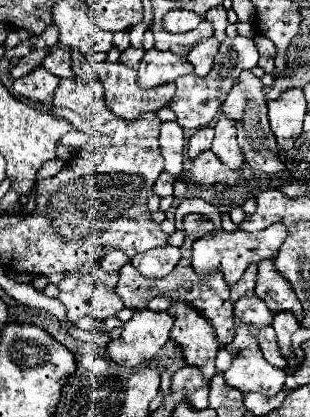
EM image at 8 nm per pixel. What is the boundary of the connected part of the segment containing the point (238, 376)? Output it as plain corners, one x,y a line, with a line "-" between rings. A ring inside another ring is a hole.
244,295
234,305
234,319
236,319
236,337
230,343
234,361
232,361
230,369
224,373
226,383
230,387
240,389
242,393
258,391
258,393
264,393
268,397
274,397
276,393
282,391
284,381
286,381
288,375
286,375
284,369
278,369
278,367
270,365
264,359
264,355
262,355
262,351
258,347
258,333
260,333
260,329
264,329
266,325
272,323
272,311
268,311
268,307
264,307
264,301
260,297
256,297
256,295

